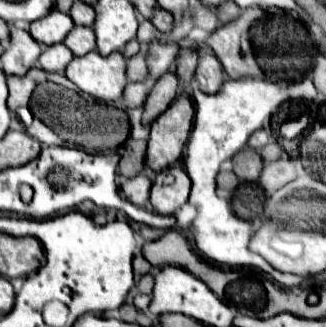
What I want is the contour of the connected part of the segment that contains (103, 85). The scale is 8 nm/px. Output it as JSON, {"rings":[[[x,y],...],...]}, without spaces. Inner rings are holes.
{"rings":[[[91,51],[83,57],[73,57],[67,65],[65,75],[83,91],[101,101],[117,101],[127,85],[125,57],[111,53],[107,57],[99,51]]]}

